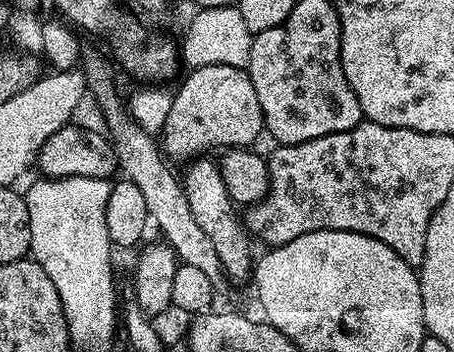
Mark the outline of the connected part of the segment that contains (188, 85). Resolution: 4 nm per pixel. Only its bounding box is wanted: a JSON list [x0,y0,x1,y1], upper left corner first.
[158,65,265,161]

